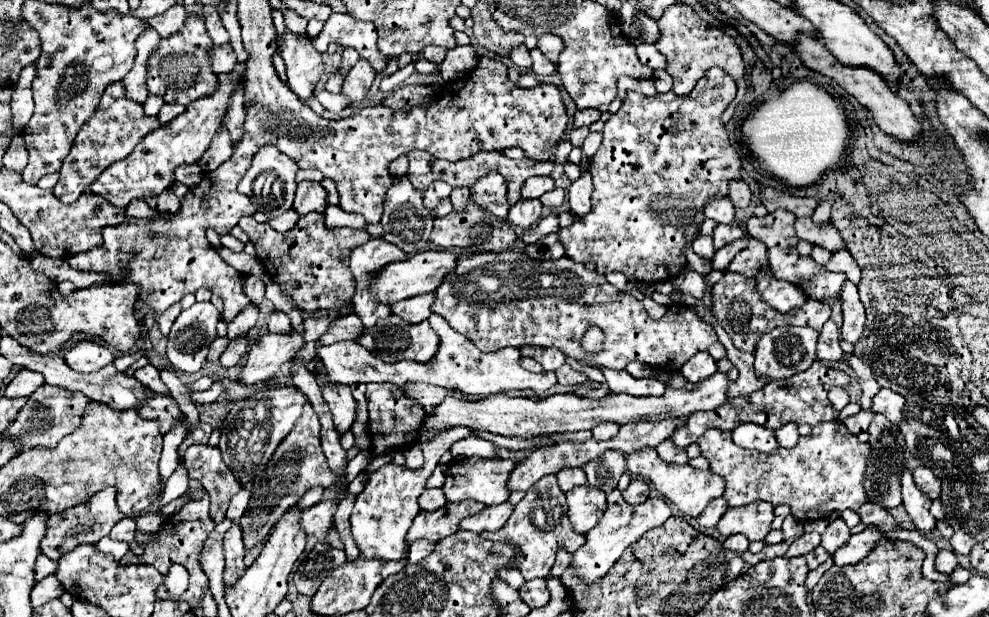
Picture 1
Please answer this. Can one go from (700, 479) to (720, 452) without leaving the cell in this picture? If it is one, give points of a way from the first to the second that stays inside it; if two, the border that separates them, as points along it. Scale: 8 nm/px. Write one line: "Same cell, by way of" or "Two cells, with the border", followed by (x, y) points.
Two cells, with the border (708, 469), (711, 470), (711, 472), (714, 472), (715, 474), (722, 476), (725, 479), (726, 486), (722, 497)

